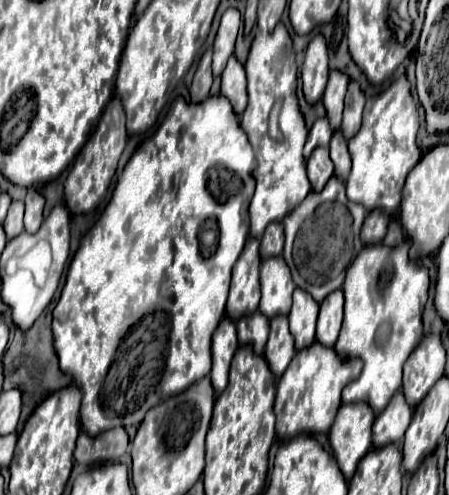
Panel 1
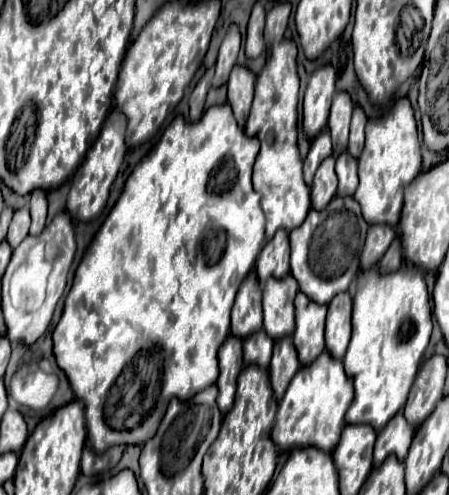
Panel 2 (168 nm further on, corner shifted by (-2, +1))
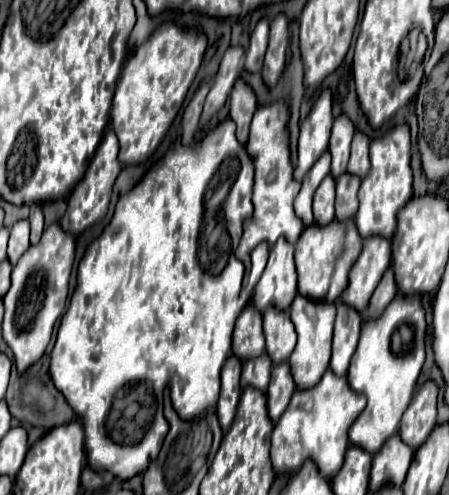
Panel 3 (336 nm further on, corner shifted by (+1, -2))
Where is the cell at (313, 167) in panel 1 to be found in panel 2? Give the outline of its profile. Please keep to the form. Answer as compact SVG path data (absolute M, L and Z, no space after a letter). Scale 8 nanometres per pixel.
M329 156L319 166L313 186L311 186L311 208L325 210L329 200L337 192L337 174L335 174L335 158Z

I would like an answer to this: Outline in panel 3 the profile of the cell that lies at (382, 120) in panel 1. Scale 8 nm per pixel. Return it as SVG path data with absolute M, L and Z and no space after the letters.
M396 125L394 129L390 129L388 133L384 133L378 139L370 141L370 171L368 175L362 179L360 191L358 191L358 213L356 213L356 227L360 231L362 237L370 237L370 235L382 235L386 239L392 239L394 229L396 229L396 213L400 207L404 207L404 203L412 197L412 167L410 167L410 129L408 125Z

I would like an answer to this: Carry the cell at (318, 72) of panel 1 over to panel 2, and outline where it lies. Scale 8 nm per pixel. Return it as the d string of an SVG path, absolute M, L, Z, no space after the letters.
M331 66L315 70L303 98L303 128L307 140L315 140L319 132L327 126L333 94L335 94L335 70Z

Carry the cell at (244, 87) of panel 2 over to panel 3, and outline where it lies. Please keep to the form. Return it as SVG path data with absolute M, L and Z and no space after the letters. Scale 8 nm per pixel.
M238 77L230 93L230 119L236 123L236 137L242 145L248 139L250 121L256 107L258 107L258 101L252 87L244 79Z

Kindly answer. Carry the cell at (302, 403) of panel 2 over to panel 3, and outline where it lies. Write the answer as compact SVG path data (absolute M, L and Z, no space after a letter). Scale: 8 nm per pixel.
M330 369L322 375L322 379L304 391L294 391L288 409L282 413L278 423L272 429L272 467L277 475L296 471L304 463L304 459L314 459L318 469L328 479L338 473L342 467L342 459L346 453L348 427L360 415L366 399L350 389L346 377L334 375Z

